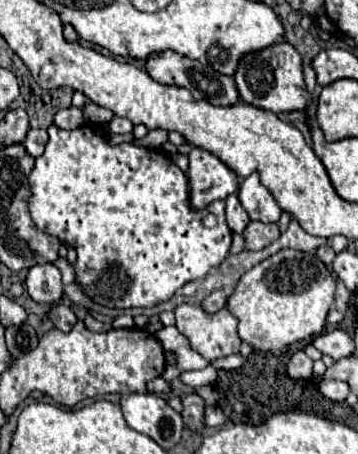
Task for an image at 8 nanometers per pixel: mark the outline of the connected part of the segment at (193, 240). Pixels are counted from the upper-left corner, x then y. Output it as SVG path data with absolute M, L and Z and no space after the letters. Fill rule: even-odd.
M91 124L75 130L51 126L47 132L47 148L35 158L35 168L29 176L33 192L29 200L31 218L43 232L75 246L75 272L79 284L95 302L111 308L155 306L167 302L185 282L203 278L211 268L225 260L231 246L231 230L225 222L225 202L217 200L205 212L193 212L189 208L185 174L165 152L137 148L133 144L109 146L105 138L97 136L95 126ZM209 212L219 220L215 228L205 228L201 224L203 214Z

